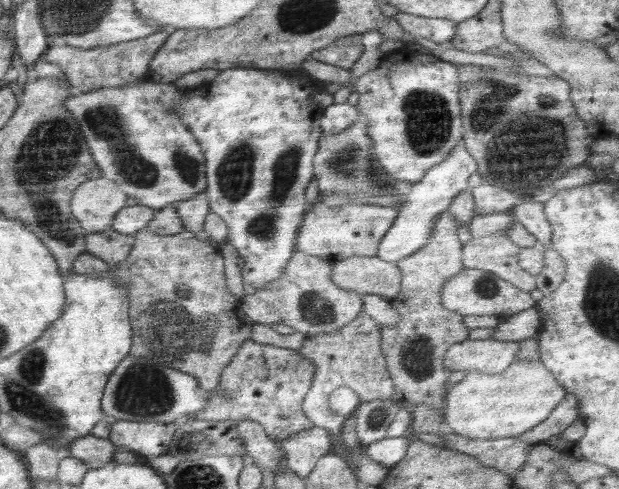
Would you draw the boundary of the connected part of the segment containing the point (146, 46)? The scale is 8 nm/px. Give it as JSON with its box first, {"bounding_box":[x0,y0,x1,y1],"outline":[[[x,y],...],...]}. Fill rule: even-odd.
{"bounding_box":[42,30,171,92],"outline":[[[171,30],[156,32],[151,36],[127,40],[108,46],[97,46],[89,49],[72,45],[48,47],[42,59],[46,63],[54,63],[64,71],[64,75],[72,86],[80,92],[92,92],[102,88],[128,86],[145,82],[149,76],[149,62],[158,49],[166,42]]]}

